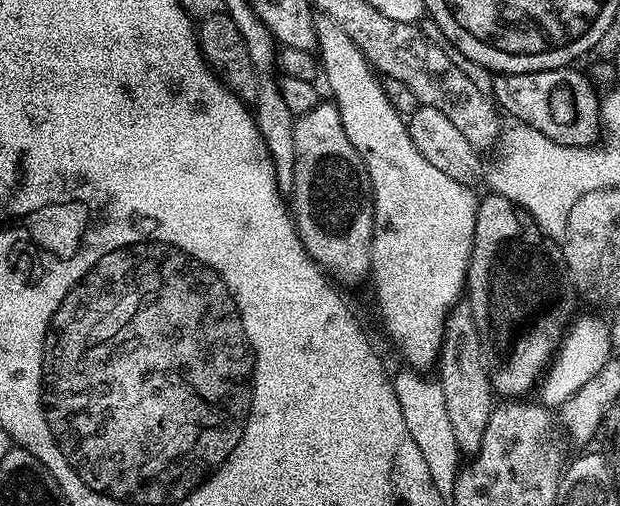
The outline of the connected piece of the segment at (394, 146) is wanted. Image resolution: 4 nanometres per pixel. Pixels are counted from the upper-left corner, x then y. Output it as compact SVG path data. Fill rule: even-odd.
M323 20L320 24L317 24L316 38L318 40L318 59L322 64L322 75L328 78L328 87L332 90L333 95L331 95L331 98L334 100L336 108L339 109L342 117L342 129L346 129L346 137L350 137L350 145L354 145L354 149L360 151L372 182L374 237L372 238L370 283L376 286L376 303L380 306L380 315L384 318L385 329L392 334L392 339L396 342L397 349L404 354L404 359L408 362L405 364L412 369L425 369L424 367L430 366L431 363L433 366L439 360L440 346L444 340L444 323L448 319L449 313L452 312L453 307L461 302L462 296L466 291L466 272L470 261L470 253L472 252L472 242L474 241L474 221L476 220L478 195L475 195L477 192L473 188L446 177L446 173L442 173L442 169L434 169L434 165L430 165L430 161L426 161L426 157L422 157L422 153L418 153L418 149L414 149L414 141L410 141L410 133L408 132L405 116L399 115L394 109L394 105L390 103L390 97L386 97L381 76L374 73L374 68L369 63L368 58L358 49L358 45L354 45L354 41L350 41L350 37L346 37L346 33L342 33L342 29L338 29L338 25L334 25L333 22L328 20Z

